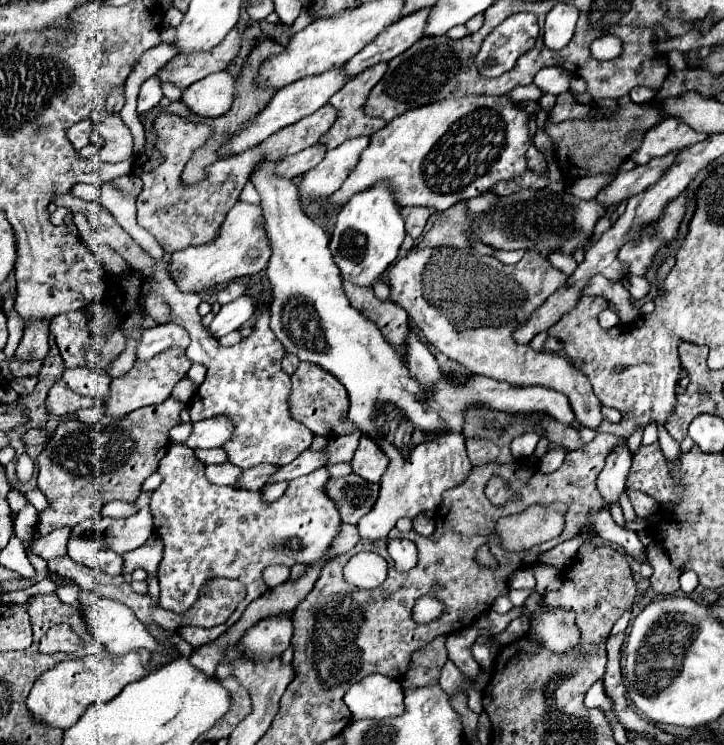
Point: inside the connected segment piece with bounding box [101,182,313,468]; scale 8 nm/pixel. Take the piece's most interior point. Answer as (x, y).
(245, 382)

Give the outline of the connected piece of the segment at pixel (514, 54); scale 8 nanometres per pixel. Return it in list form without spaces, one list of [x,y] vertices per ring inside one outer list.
[[[531,12],[511,15],[483,42],[475,64],[485,78],[501,76],[511,70],[519,56],[535,46],[539,36],[536,16]]]

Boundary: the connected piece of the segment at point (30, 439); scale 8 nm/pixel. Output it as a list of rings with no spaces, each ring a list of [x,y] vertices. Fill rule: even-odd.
[[[29,430],[29,432],[23,436],[23,442],[25,442],[25,444],[33,444],[33,446],[37,446],[37,444],[45,446],[47,440],[49,440],[49,436],[47,436],[45,430]]]

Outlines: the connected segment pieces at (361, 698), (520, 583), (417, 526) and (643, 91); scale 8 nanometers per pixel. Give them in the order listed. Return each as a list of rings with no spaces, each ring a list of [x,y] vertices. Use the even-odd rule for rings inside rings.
[[[371,674],[361,678],[347,690],[343,700],[355,720],[381,720],[403,714],[403,690],[399,690],[397,680],[383,674]]]
[[[521,568],[521,570],[515,570],[511,574],[511,588],[535,588],[535,576],[531,572],[531,568]]]
[[[418,515],[413,519],[413,529],[422,536],[430,536],[435,530],[433,519]]]
[[[635,87],[630,91],[629,96],[633,102],[642,104],[654,100],[656,92],[659,92],[659,90],[648,87]]]

